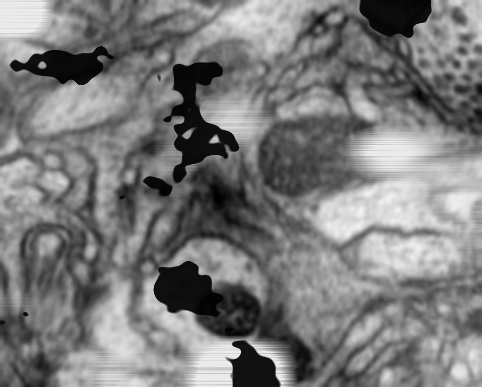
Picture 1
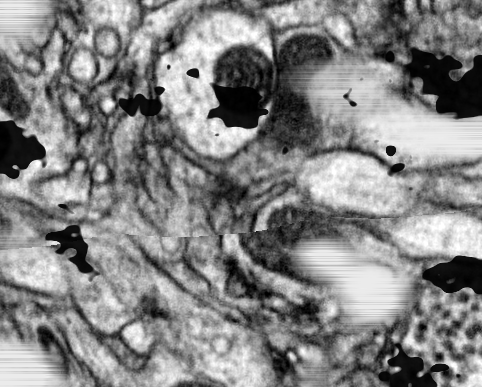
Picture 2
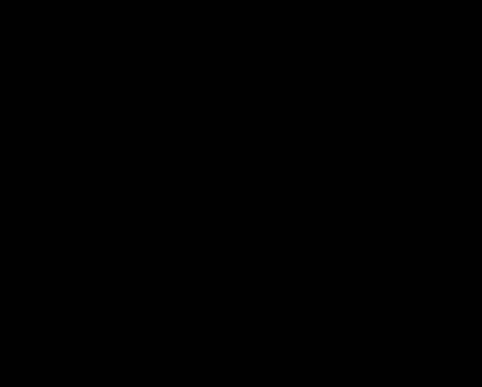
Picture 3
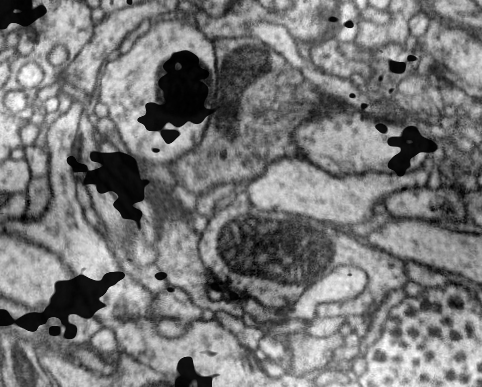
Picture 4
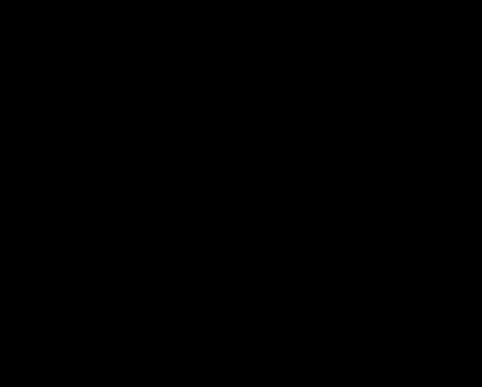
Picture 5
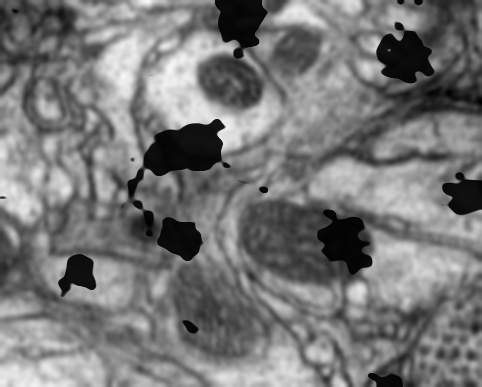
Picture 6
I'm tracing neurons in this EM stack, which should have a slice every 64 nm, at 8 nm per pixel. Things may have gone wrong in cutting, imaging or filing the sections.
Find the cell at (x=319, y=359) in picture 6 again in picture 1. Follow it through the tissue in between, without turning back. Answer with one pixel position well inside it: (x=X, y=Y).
(x=321, y=42)

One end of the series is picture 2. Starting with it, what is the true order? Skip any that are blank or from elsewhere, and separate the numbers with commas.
2, 4, 1, 6

